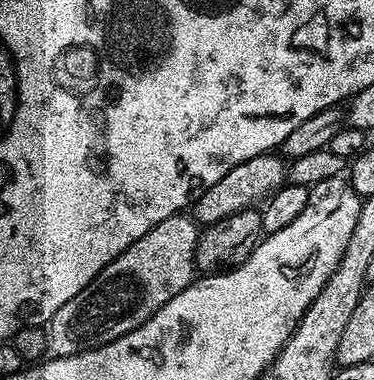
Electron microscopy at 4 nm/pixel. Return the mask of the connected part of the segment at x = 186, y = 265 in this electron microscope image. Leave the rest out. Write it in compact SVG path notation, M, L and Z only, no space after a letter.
M181 212L164 219L164 223L156 223L148 235L140 235L136 243L104 266L80 295L68 299L68 303L50 317L45 326L47 354L67 357L83 353L112 343L152 319L168 299L180 295L180 291L195 280L199 234L198 222Z

